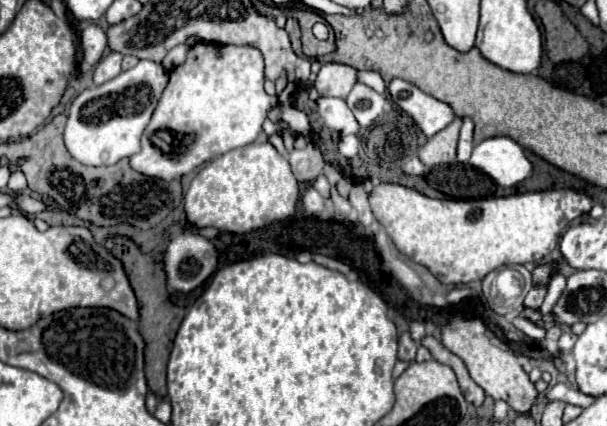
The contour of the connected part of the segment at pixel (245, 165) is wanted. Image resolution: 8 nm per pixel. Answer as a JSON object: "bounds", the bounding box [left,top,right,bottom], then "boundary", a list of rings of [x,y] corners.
{"bounds":[184,142,298,234],"boundary":[[[254,142],[252,146],[244,146],[244,150],[230,150],[220,158],[208,162],[190,182],[190,188],[184,194],[184,210],[186,218],[196,226],[214,226],[232,234],[244,234],[262,226],[268,226],[278,220],[288,220],[296,212],[298,200],[298,182],[290,170],[288,160],[278,154],[278,150],[270,142]]]}

